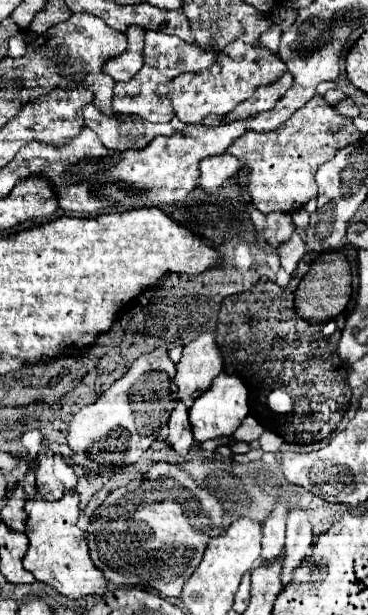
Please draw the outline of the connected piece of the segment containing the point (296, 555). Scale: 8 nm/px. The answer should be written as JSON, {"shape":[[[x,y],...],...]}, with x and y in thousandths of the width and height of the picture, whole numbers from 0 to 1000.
{"shape":[[[799,824],[783,837],[777,860],[777,896],[766,912],[766,951],[788,948],[793,928],[815,919],[815,912],[848,899],[848,854],[837,847],[837,834],[815,824]]]}

